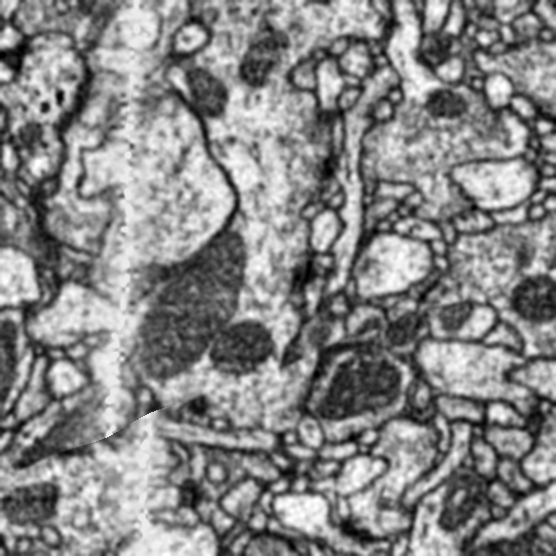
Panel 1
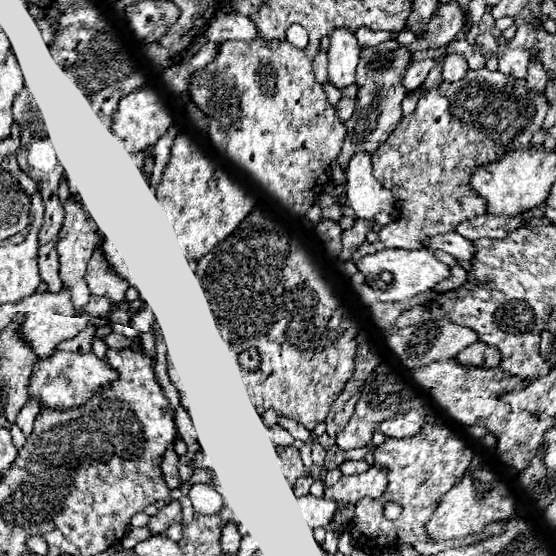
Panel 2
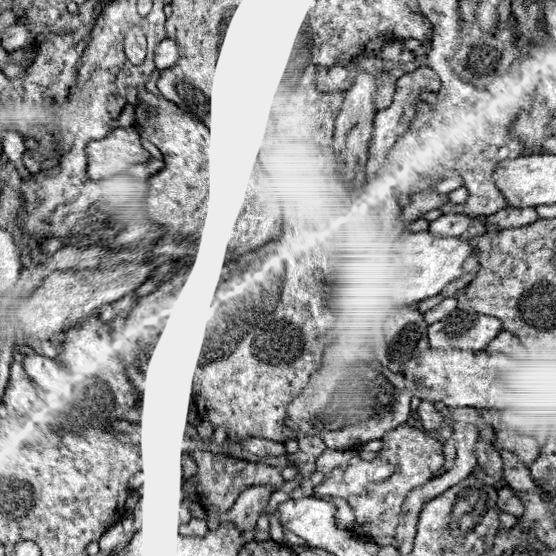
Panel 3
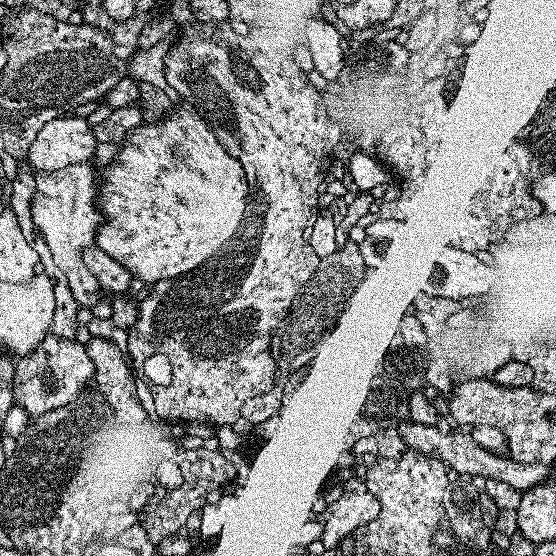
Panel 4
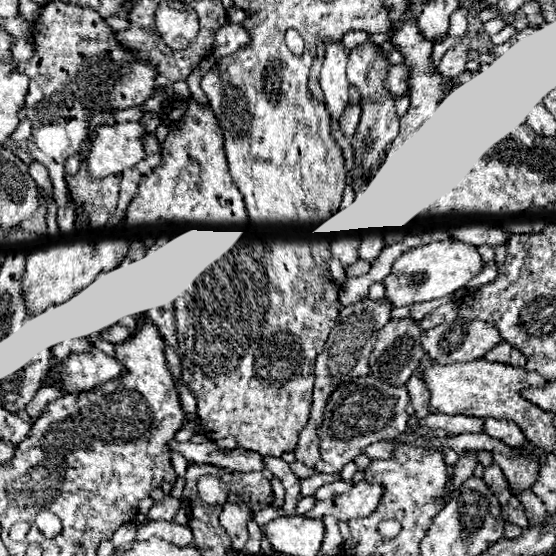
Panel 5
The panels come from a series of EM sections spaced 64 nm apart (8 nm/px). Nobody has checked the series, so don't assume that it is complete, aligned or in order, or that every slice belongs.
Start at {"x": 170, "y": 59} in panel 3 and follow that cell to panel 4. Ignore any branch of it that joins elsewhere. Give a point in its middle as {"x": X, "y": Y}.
{"x": 209, "y": 8}

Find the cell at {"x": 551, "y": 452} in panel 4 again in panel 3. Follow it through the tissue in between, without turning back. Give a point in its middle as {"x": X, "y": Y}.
{"x": 461, "y": 379}

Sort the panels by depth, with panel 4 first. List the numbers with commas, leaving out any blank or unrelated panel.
4, 2, 5, 1, 3

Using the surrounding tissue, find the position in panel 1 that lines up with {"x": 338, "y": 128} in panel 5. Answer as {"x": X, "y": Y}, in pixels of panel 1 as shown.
{"x": 331, "y": 104}

